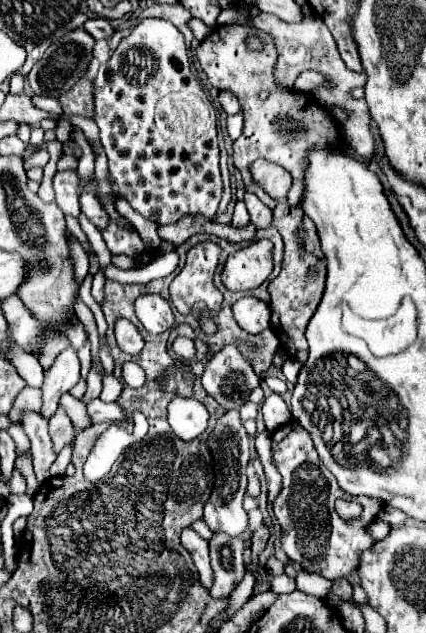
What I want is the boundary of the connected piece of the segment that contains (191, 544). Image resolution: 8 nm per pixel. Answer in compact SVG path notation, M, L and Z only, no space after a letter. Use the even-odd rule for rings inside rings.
M191 527L183 529L181 531L181 543L183 547L191 553L193 561L195 561L195 567L201 575L201 583L205 589L211 587L211 565L209 565L209 547L207 547L207 541L201 539Z

